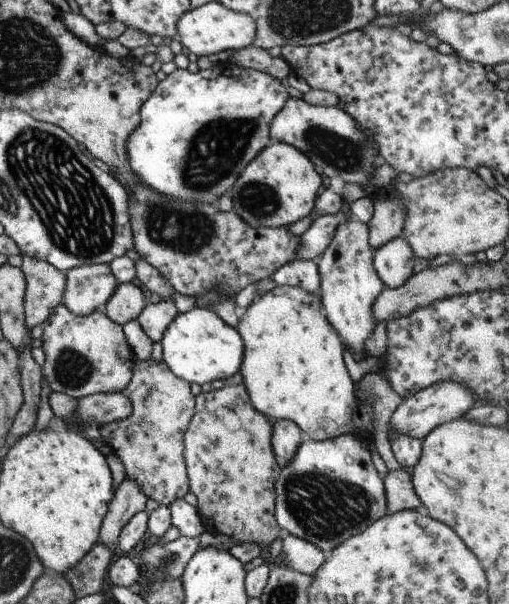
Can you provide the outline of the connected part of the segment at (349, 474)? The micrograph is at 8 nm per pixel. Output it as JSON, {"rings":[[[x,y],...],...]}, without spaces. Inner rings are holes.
{"rings":[[[352,434],[325,441],[313,441],[305,437],[297,447],[293,459],[289,459],[289,463],[281,468],[275,483],[277,523],[280,529],[312,543],[321,551],[335,549],[388,513],[384,481],[371,461],[370,451],[361,447],[359,440]]]}

